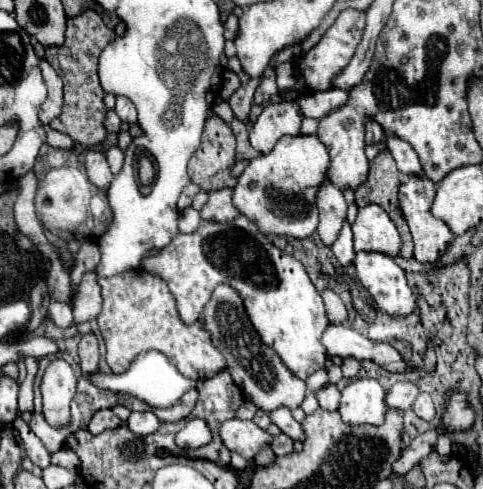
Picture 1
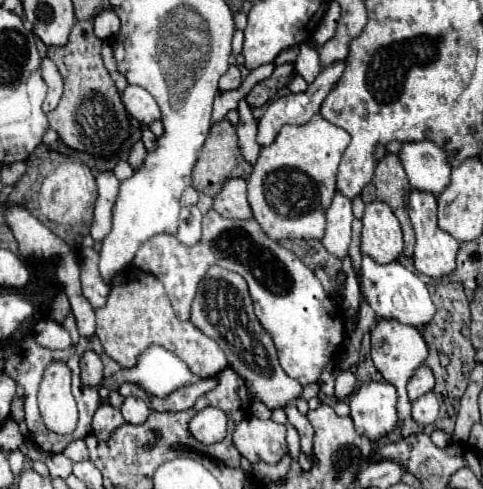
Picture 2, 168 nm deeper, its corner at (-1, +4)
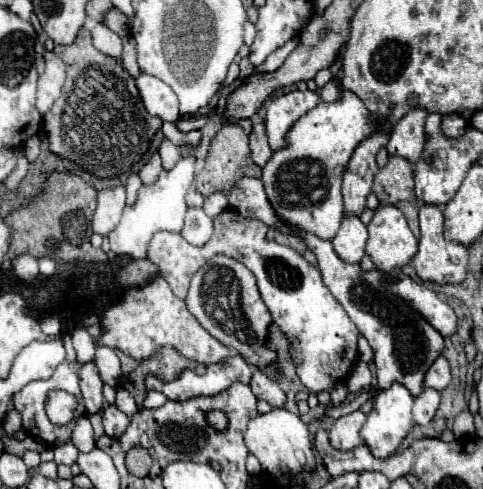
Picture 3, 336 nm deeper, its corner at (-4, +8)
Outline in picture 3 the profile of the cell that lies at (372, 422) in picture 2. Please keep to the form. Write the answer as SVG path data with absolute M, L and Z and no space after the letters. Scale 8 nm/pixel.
M395 382L391 388L377 394L375 406L367 414L367 422L361 428L361 438L365 440L365 444L369 446L369 450L375 458L387 458L393 452L397 452L397 448L405 440L407 432L415 426L415 422L411 418L411 408L413 408L413 396L399 382Z

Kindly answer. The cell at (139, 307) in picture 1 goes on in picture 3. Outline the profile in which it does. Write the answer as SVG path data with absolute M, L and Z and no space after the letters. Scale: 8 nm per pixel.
M161 276L153 278L149 284L141 288L129 290L119 304L111 306L103 314L101 324L105 332L101 334L99 344L117 348L135 360L145 360L153 356L161 346L171 346L177 352L181 352L185 358L207 364L207 366L227 360L235 354L235 350L221 344L199 324L199 320L195 320L195 316L187 310L185 300L177 298L171 292L165 278Z

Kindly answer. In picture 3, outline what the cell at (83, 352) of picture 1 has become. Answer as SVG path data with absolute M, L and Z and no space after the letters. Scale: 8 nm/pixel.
M95 362L81 366L79 386L81 386L81 394L83 394L87 414L97 414L103 408L103 394L101 394L103 382L99 378L99 370L97 370Z

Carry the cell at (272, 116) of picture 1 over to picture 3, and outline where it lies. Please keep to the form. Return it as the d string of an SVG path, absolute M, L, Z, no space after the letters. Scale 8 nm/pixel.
M295 90L283 96L277 96L269 102L267 114L265 114L265 128L269 146L273 150L287 148L287 132L299 120L303 114L307 114L311 108L315 108L319 102L319 96L311 90Z

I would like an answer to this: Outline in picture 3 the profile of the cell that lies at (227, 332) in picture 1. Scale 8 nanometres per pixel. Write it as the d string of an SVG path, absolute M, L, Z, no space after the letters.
M223 254L213 256L193 276L185 302L189 312L203 324L203 328L219 342L233 346L245 358L247 364L261 368L275 362L275 352L265 346L271 314L263 304L253 272L241 262Z

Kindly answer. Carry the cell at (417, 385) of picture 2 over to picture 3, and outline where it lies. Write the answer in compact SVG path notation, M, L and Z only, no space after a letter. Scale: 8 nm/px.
M439 356L433 366L427 370L425 376L425 388L435 388L435 390L443 390L447 388L451 382L451 368L445 356Z

